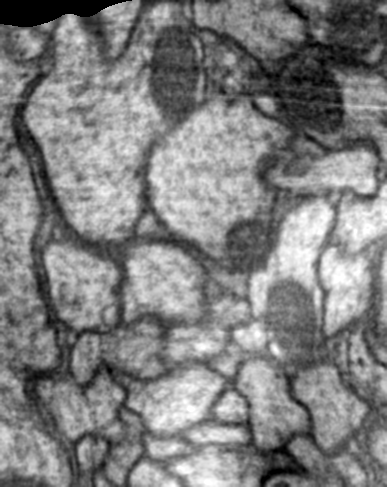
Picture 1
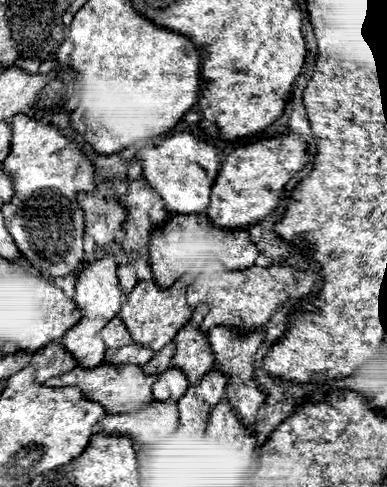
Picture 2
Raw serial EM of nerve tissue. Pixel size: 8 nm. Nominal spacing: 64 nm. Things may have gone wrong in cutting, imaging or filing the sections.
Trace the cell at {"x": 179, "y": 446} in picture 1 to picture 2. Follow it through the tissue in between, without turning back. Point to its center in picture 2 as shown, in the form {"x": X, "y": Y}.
{"x": 160, "y": 363}

